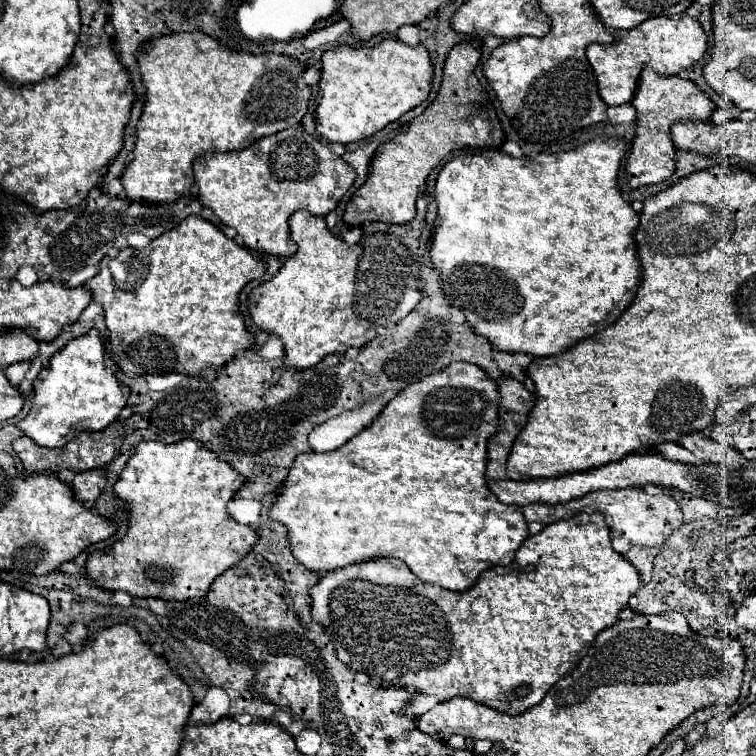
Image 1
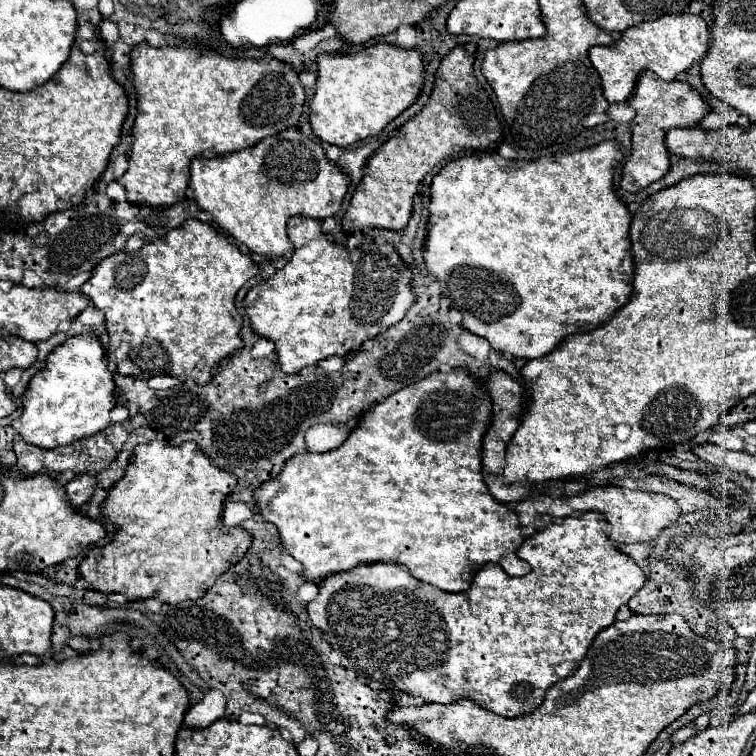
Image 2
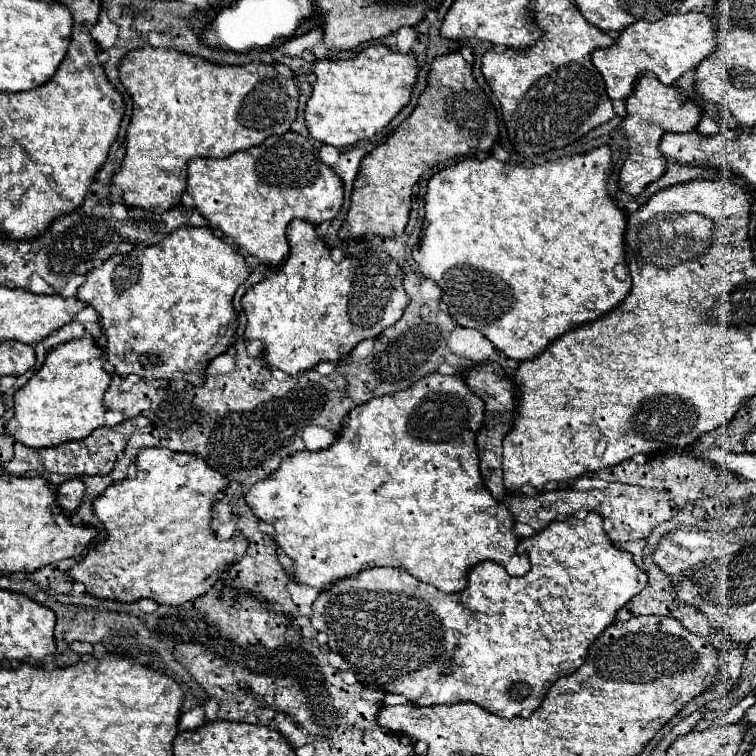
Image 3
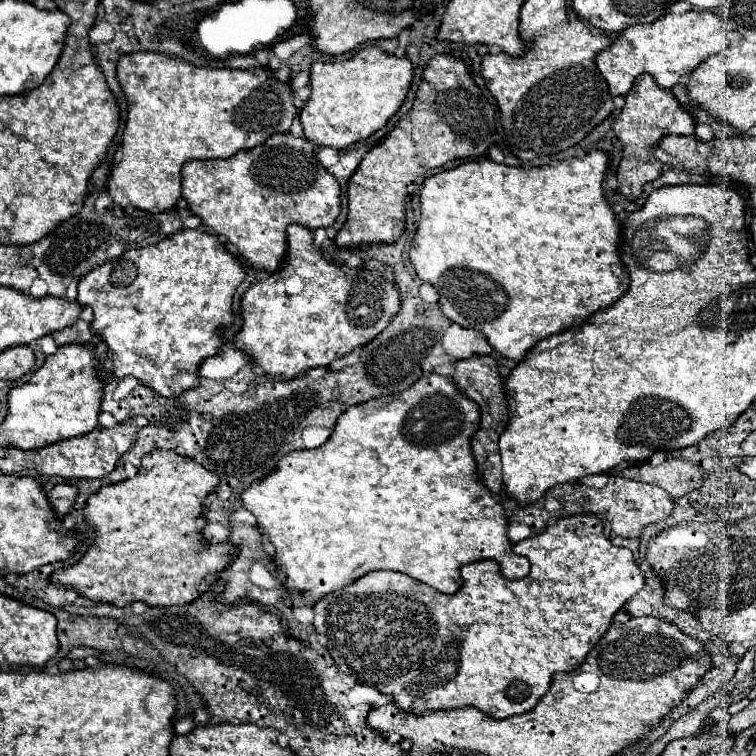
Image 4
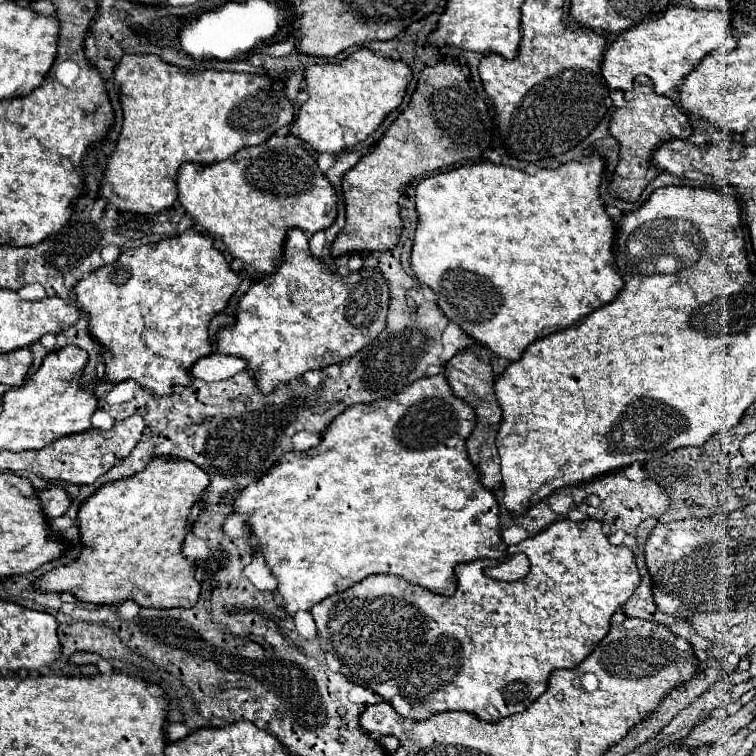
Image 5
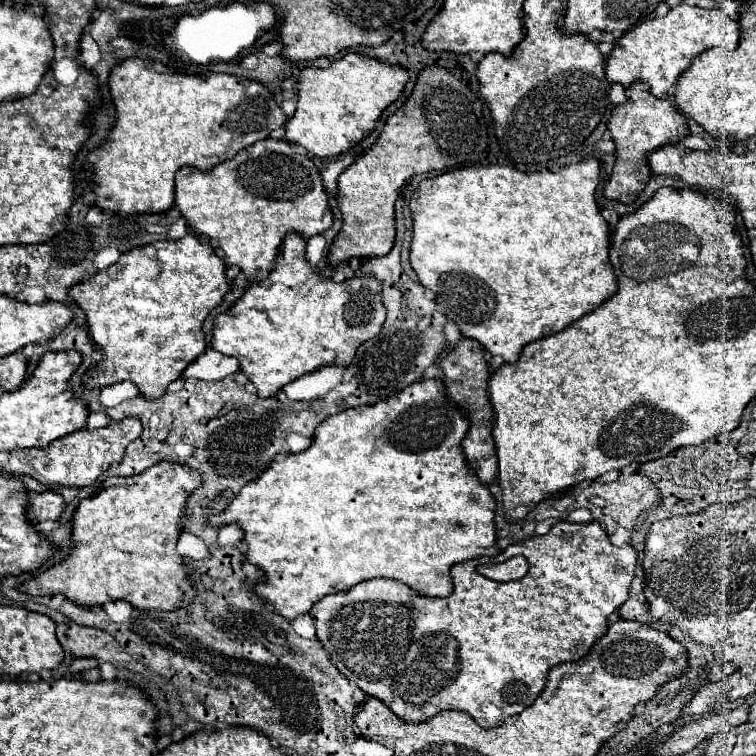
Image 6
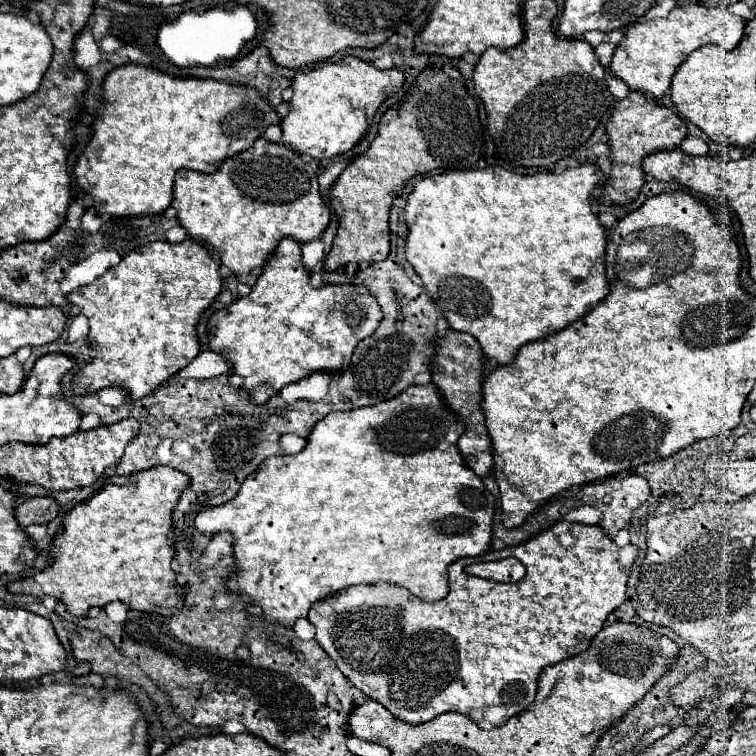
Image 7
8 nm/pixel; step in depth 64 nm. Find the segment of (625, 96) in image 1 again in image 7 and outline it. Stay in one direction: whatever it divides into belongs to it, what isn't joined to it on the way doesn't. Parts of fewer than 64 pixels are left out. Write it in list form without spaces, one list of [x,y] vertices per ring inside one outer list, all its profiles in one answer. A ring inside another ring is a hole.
[[[698,2],[680,4],[670,10],[666,18],[654,18],[646,22],[636,22],[630,26],[616,46],[610,62],[610,72],[628,84],[630,90],[650,92],[654,98],[662,98],[668,92],[670,80],[680,64],[700,46],[718,44],[726,50],[736,48],[742,38],[742,28],[746,20],[726,12],[724,8],[706,8]]]

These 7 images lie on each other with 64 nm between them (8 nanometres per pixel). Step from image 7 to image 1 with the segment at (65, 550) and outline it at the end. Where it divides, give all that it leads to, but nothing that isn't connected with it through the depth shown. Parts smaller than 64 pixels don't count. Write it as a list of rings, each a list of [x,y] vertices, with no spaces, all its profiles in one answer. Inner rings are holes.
[[[186,438],[186,440],[180,440],[180,442],[176,442],[176,444],[140,442],[140,444],[132,450],[132,456],[130,456],[126,468],[122,470],[122,478],[120,478],[120,480],[116,482],[116,486],[114,486],[116,494],[118,494],[124,502],[130,504],[130,528],[128,528],[128,534],[126,534],[122,540],[118,540],[118,542],[110,548],[110,552],[100,552],[100,550],[98,550],[98,552],[92,552],[92,554],[88,556],[88,562],[86,562],[86,572],[88,572],[88,576],[90,576],[100,588],[106,588],[106,590],[124,590],[124,592],[128,592],[128,594],[132,594],[132,596],[140,596],[140,598],[156,596],[156,598],[164,598],[164,600],[188,600],[188,598],[200,598],[200,596],[204,596],[204,594],[208,592],[210,584],[214,582],[214,578],[218,578],[218,576],[220,576],[222,572],[226,572],[228,568],[236,566],[236,564],[252,550],[252,546],[254,546],[256,540],[258,540],[258,532],[256,532],[254,528],[244,526],[244,524],[238,524],[238,522],[228,514],[228,510],[226,510],[228,502],[230,502],[230,500],[234,498],[234,494],[242,488],[244,480],[246,480],[246,478],[244,478],[240,472],[236,472],[224,458],[220,458],[220,456],[214,454],[212,450],[204,448],[204,444],[196,442],[194,438]],[[152,570],[156,570],[156,572],[164,570],[166,576],[162,576],[162,578],[168,578],[168,580],[164,580],[164,582],[162,582],[162,578],[160,578],[160,580],[152,580],[152,578],[150,578]]]

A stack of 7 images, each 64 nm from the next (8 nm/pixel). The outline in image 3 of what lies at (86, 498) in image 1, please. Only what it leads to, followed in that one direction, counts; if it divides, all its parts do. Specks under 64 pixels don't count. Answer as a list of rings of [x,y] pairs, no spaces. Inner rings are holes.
[[[72,478],[72,480],[66,480],[64,484],[60,484],[58,502],[64,508],[64,512],[68,512],[68,514],[76,512],[78,506],[82,504],[84,492],[86,492],[86,486],[80,478]]]

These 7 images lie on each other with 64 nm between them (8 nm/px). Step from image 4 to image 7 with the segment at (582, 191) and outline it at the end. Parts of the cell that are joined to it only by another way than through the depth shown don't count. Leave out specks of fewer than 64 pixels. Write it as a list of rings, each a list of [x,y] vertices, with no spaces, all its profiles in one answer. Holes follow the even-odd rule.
[[[596,164],[568,168],[562,174],[516,174],[500,166],[450,170],[416,182],[404,218],[410,234],[406,258],[450,326],[470,332],[488,358],[508,364],[520,346],[546,338],[600,304],[610,284],[606,278],[606,228],[590,208],[590,192],[600,180]]]

